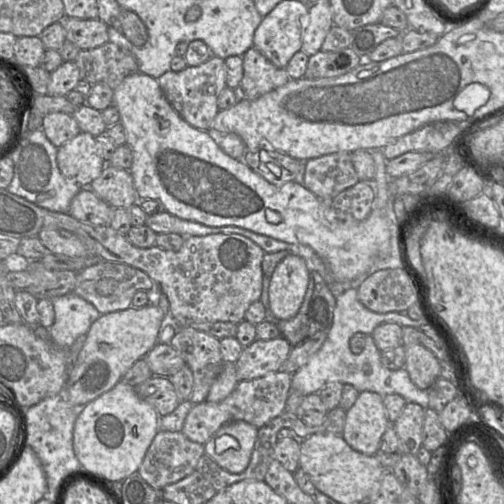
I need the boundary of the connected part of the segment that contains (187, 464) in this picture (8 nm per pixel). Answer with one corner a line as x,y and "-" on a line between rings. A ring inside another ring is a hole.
159,430
150,444
144,459
139,467
138,474
155,490
162,491
167,485
176,483
190,475
195,469
199,459
204,454
204,445
193,442
182,432

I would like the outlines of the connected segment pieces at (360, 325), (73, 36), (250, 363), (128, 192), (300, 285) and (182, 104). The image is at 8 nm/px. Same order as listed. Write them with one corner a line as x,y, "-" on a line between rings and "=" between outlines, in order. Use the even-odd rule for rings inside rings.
350,286
342,293
335,295
335,297
336,306
327,338
309,361
292,374
291,390
299,392
301,395
309,395
319,393
329,382
340,382
354,386
359,392
376,392
383,397
388,394
399,394
406,402
417,403
424,409
428,408
427,390
418,388
412,382
405,368
397,370
386,368
381,362
381,351
377,348
371,336
373,330
381,323
396,323
401,327
410,326
418,329
421,325
426,324
424,318
413,320
406,313
401,312
373,312
359,301
355,286
-
357,332
365,333
366,344
361,353
354,354
349,348
349,340
=
64,17
61,21
66,40
74,43
80,50
90,50
109,42
108,26
100,19
78,19
=
283,336
270,340
256,339
243,348
235,362
238,381
252,380
281,370
292,347
=
106,165
89,187
112,208
129,209
139,202
129,170
=
289,253
276,266
270,280
268,294
270,309
283,320
296,316
307,291
309,263
296,253
=
211,56
198,66
187,66
181,71
167,71
158,79
159,86
172,108
189,125
208,131
219,112
218,97
226,87
225,60

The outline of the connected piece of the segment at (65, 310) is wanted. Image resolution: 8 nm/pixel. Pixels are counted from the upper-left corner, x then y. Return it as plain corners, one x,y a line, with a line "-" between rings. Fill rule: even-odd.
74,293
55,297
52,303
55,320
49,328
50,340
62,349
68,350
101,316
93,304

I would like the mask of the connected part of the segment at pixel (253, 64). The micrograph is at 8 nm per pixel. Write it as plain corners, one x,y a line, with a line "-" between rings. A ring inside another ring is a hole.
255,47
248,49
242,58
243,77
240,86
245,93
244,99
257,99
290,80
285,69
277,68

